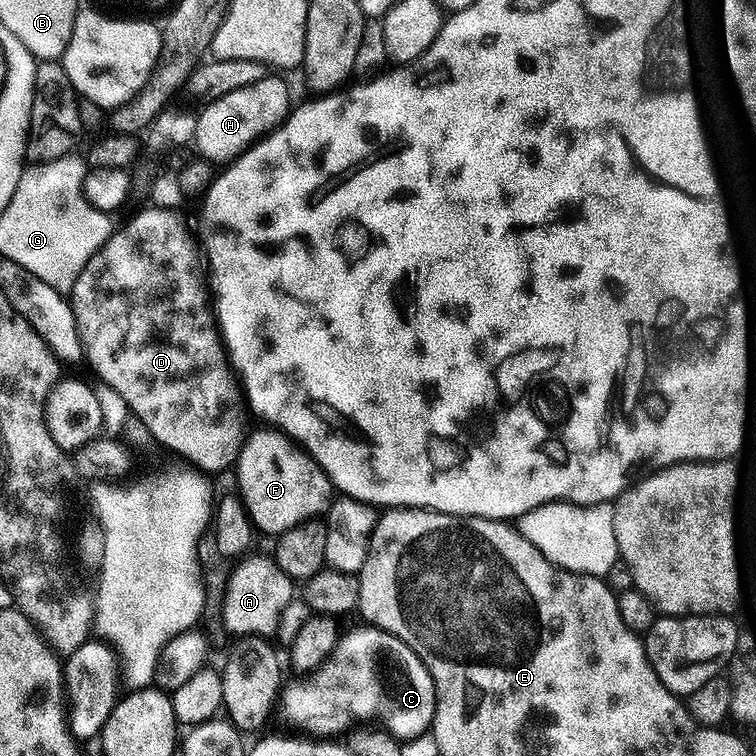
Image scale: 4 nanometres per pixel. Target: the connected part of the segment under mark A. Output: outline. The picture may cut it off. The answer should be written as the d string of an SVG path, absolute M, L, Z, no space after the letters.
M271 555L247 556L233 567L228 578L224 595L224 631L231 635L233 632L236 638L268 638L275 633L280 612L294 599L294 581L276 565Z

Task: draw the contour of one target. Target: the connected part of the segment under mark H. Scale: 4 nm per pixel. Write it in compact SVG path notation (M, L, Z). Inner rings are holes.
M266 74L258 82L250 82L250 86L242 86L242 90L230 90L230 94L222 94L222 98L203 105L200 116L198 112L194 120L194 148L205 161L231 162L284 123L294 99L280 76L283 75Z

